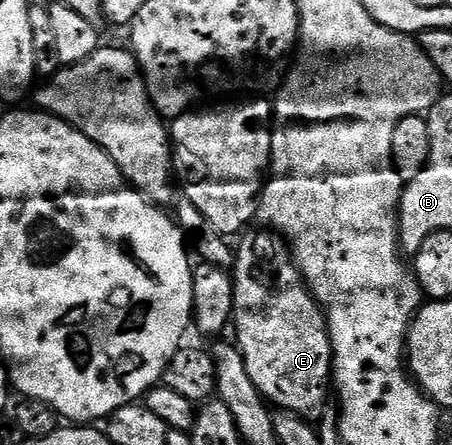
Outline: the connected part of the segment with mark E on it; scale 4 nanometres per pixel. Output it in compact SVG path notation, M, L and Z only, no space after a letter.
M271 231L252 232L245 232L234 249L234 344L246 363L246 375L269 406L305 419L319 418L329 404L328 389L330 393L334 381L328 321L296 268L284 238Z

